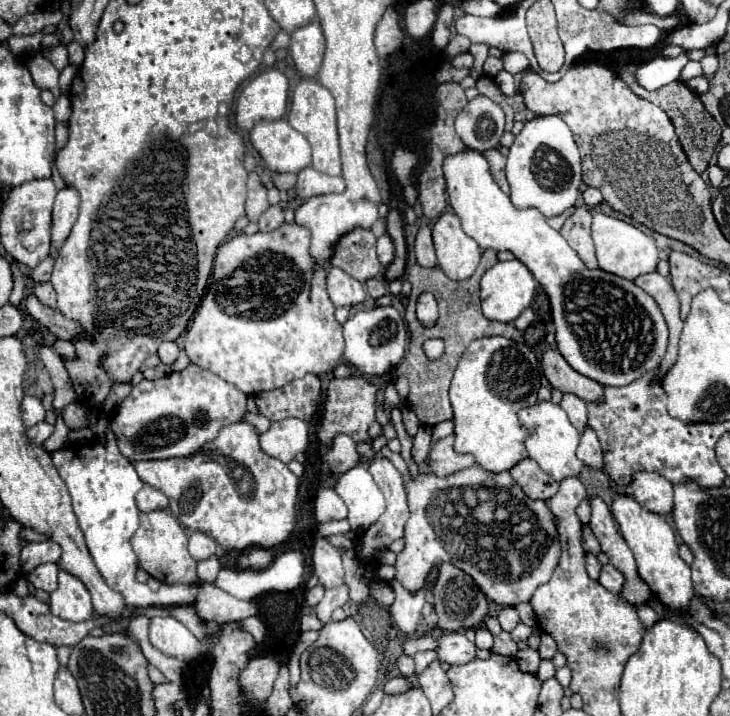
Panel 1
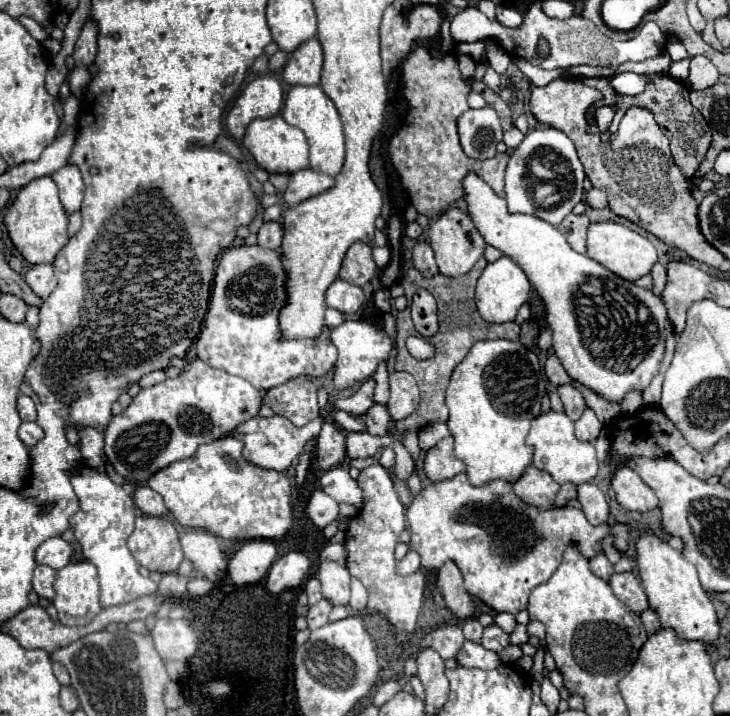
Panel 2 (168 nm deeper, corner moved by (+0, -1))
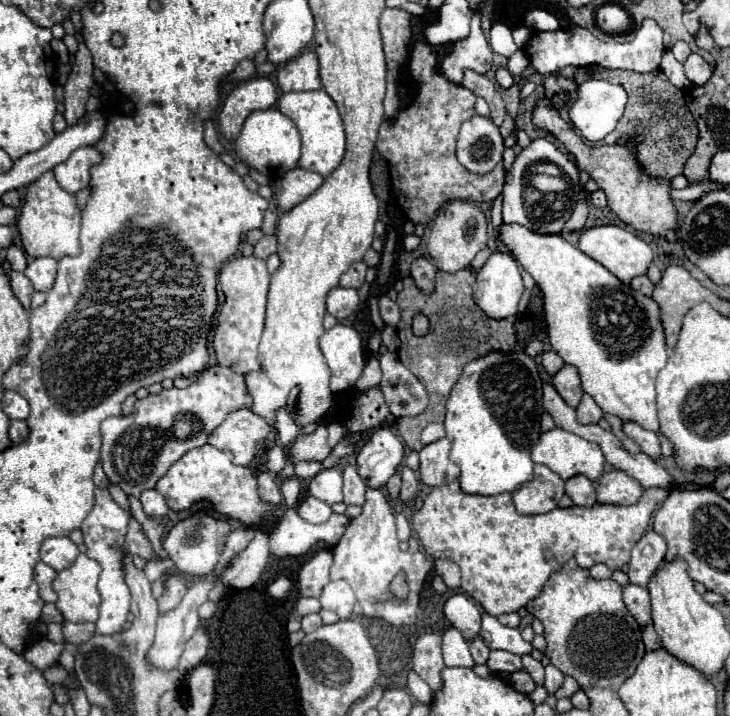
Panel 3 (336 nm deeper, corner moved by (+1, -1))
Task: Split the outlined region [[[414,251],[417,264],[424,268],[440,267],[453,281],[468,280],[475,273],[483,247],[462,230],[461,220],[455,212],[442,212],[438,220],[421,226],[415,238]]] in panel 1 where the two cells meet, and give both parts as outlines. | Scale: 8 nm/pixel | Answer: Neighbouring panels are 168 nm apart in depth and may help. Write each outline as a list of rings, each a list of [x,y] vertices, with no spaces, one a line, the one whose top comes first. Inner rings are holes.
[[[442,212],[431,223],[437,266],[453,281],[468,280],[475,273],[483,247],[462,230],[455,212]]]
[[[431,225],[421,226],[415,238],[414,251],[417,264],[424,268],[437,267],[437,257],[433,245]]]

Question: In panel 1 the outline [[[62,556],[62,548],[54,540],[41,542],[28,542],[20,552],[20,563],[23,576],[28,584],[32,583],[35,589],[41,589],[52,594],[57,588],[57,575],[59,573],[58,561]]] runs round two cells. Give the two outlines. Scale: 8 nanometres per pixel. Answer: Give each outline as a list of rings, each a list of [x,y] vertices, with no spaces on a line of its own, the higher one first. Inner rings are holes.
[[[54,540],[28,542],[20,552],[20,563],[23,576],[43,563],[58,563],[62,548]]]
[[[43,563],[39,565],[33,571],[30,571],[25,575],[28,584],[32,583],[35,589],[41,589],[48,594],[52,594],[57,588],[57,575],[59,573],[59,567],[57,563]]]

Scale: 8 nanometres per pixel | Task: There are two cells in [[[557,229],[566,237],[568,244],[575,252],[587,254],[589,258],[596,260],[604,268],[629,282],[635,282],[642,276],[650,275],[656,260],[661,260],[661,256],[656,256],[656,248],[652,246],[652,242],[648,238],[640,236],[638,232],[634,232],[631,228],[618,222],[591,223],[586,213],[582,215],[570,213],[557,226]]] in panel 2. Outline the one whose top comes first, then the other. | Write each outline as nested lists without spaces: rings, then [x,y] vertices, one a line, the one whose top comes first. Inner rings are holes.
[[[586,213],[568,214],[557,229],[566,237],[570,247],[579,254],[587,254],[587,230],[591,221]]]
[[[604,221],[589,224],[587,230],[587,255],[592,260],[602,264],[604,268],[614,272],[624,280],[635,282],[642,276],[650,275],[656,260],[661,260],[661,256],[656,256],[656,248],[652,242],[631,228],[618,222]]]

